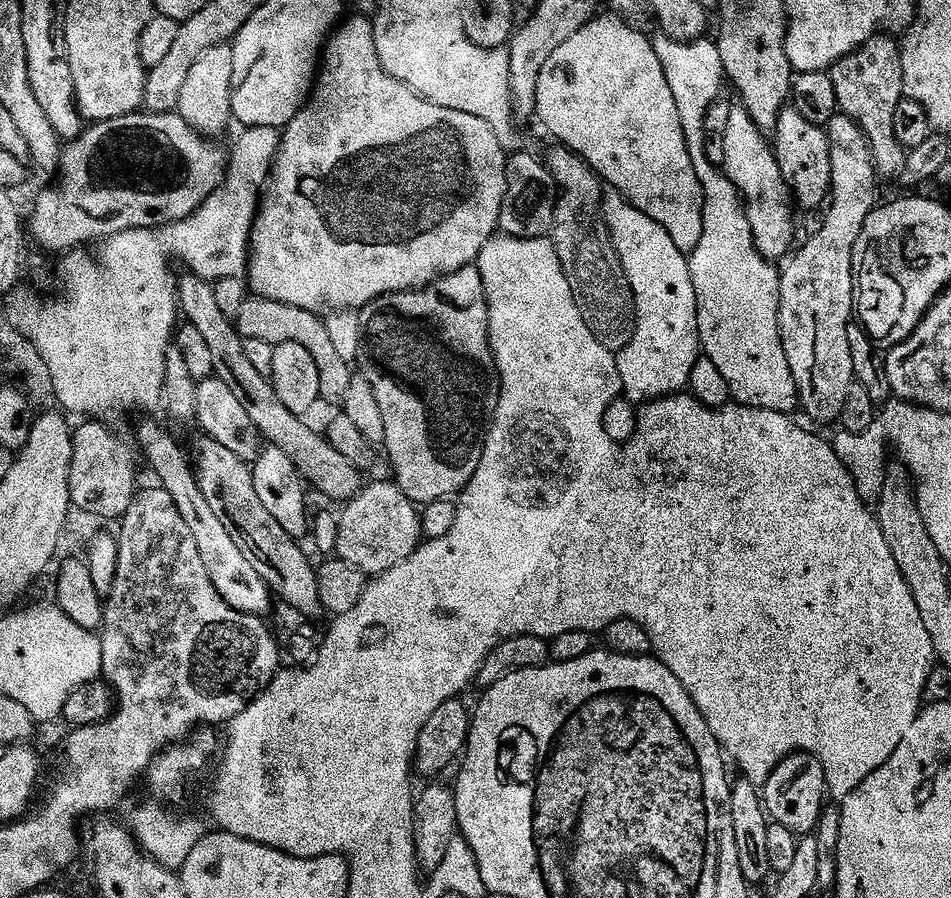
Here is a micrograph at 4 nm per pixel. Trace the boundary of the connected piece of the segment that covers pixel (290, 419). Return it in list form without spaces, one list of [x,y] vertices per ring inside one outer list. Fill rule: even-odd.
[[[184,274],[183,277],[181,275],[178,280],[178,308],[183,319],[192,324],[194,330],[198,330],[198,334],[202,334],[202,339],[206,341],[206,347],[210,350],[210,355],[214,357],[215,379],[226,382],[226,386],[230,386],[230,390],[234,390],[234,398],[238,398],[238,402],[242,402],[242,410],[246,410],[246,414],[250,414],[250,422],[254,422],[261,437],[271,447],[282,450],[282,454],[286,454],[286,458],[290,458],[290,462],[294,462],[294,466],[300,471],[300,475],[304,477],[305,481],[313,489],[316,487],[322,495],[329,496],[332,500],[341,500],[341,502],[356,499],[362,491],[362,483],[360,484],[362,473],[354,466],[350,466],[350,462],[346,462],[346,458],[342,458],[342,454],[338,454],[338,450],[334,450],[334,446],[330,446],[321,433],[319,436],[310,425],[304,424],[308,422],[299,416],[290,414],[290,410],[286,410],[286,406],[282,406],[271,379],[260,376],[258,370],[254,370],[252,363],[246,359],[245,341],[236,331],[235,323],[229,316],[222,314],[222,309],[218,307],[215,287],[208,280],[202,280],[197,276]]]

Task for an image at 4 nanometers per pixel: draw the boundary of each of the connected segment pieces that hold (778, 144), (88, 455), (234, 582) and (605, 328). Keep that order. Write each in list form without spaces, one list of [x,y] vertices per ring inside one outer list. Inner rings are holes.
[[[792,106],[785,107],[777,120],[774,133],[774,151],[776,161],[782,170],[782,178],[787,182],[791,190],[795,203],[804,208],[816,208],[820,203],[823,205],[829,199],[832,191],[832,175],[830,174],[830,154],[832,146],[828,142],[828,133],[823,127],[816,127],[802,118]]]
[[[84,422],[72,437],[72,465],[70,466],[70,498],[78,513],[97,516],[100,520],[119,521],[137,499],[136,464],[131,452],[107,429],[102,422]]]
[[[144,424],[140,428],[140,448],[144,451],[144,460],[149,470],[160,483],[157,485],[166,494],[170,494],[178,514],[182,514],[182,522],[186,522],[190,535],[194,537],[198,554],[202,557],[202,566],[206,566],[206,574],[210,574],[210,582],[214,582],[214,590],[218,590],[220,597],[236,612],[243,612],[246,616],[267,617],[274,601],[273,593],[268,584],[258,578],[258,570],[250,566],[242,550],[238,550],[234,538],[230,538],[230,532],[226,526],[222,526],[222,520],[214,514],[214,510],[210,510],[193,463],[191,466],[179,442],[166,429],[156,424]]]
[[[559,151],[546,160],[560,191],[550,242],[556,247],[558,262],[570,282],[582,322],[586,322],[598,343],[619,354],[632,343],[632,335],[636,333],[636,299],[604,221],[602,181],[576,153]]]

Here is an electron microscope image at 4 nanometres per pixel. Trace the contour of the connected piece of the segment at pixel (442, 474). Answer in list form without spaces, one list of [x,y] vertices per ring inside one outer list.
[[[469,266],[454,274],[444,276],[426,288],[410,292],[397,292],[395,296],[387,297],[386,302],[371,309],[372,317],[362,328],[360,337],[360,358],[358,372],[370,382],[370,390],[374,390],[374,398],[382,409],[382,422],[386,422],[386,438],[383,451],[388,451],[388,460],[392,463],[394,482],[406,494],[406,498],[417,506],[427,506],[439,500],[452,500],[468,487],[474,478],[478,466],[482,462],[486,433],[498,410],[500,401],[500,375],[496,373],[496,359],[490,346],[490,326],[488,325],[488,303],[486,290],[482,282],[479,267]]]

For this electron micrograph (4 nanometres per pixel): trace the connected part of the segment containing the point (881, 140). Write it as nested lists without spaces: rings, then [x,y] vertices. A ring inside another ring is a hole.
[[[877,38],[865,44],[855,56],[831,69],[830,77],[837,92],[839,111],[856,121],[864,130],[872,149],[872,159],[881,177],[892,176],[906,164],[905,149],[900,147],[894,134],[892,115],[905,99],[904,75],[900,61],[900,48],[892,38]]]

